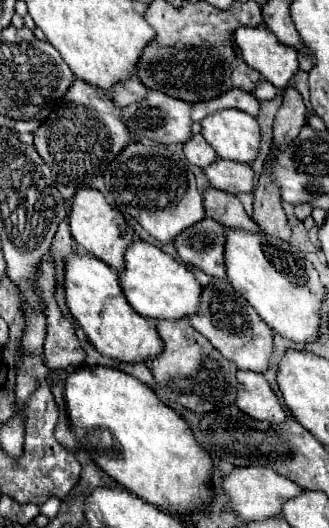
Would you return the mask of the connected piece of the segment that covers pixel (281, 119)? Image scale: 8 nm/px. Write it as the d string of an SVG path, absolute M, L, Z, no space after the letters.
M296 88L284 90L282 106L276 112L274 118L274 146L284 150L300 132L300 128L306 124L306 106Z

